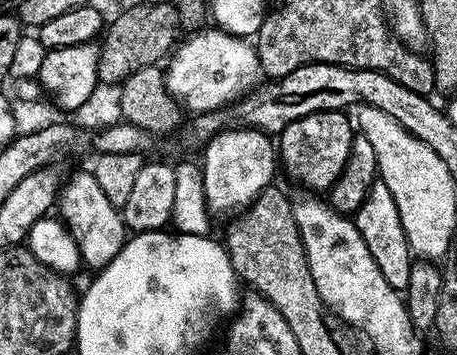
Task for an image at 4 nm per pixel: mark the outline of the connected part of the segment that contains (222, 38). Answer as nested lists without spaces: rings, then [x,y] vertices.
[[[217,26],[209,27],[188,37],[186,41],[183,39],[177,45],[164,72],[170,96],[194,114],[235,103],[247,95],[262,76],[257,50],[249,39],[231,36]]]

